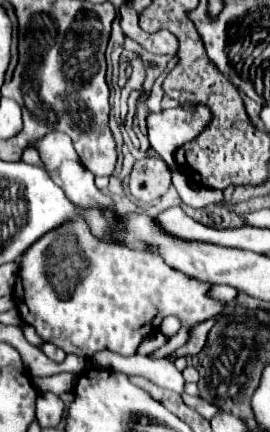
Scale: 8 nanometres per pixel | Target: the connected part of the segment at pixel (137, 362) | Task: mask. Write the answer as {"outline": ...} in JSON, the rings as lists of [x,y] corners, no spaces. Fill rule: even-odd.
{"outline":[[[99,351],[95,353],[93,361],[99,367],[105,369],[117,369],[125,375],[141,375],[151,379],[155,385],[163,389],[171,389],[175,393],[185,391],[185,379],[175,369],[175,365],[169,359],[151,359],[151,357],[121,357],[113,355],[111,351]]]}

